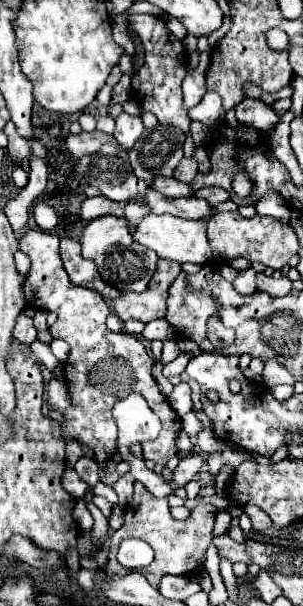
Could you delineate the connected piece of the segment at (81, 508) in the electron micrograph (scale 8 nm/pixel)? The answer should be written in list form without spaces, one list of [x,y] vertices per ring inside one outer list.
[[[79,497],[77,503],[75,503],[73,519],[77,521],[79,529],[83,529],[83,531],[91,531],[91,529],[93,529],[93,517],[91,517],[91,513],[87,511],[87,503],[85,503],[83,497]]]

